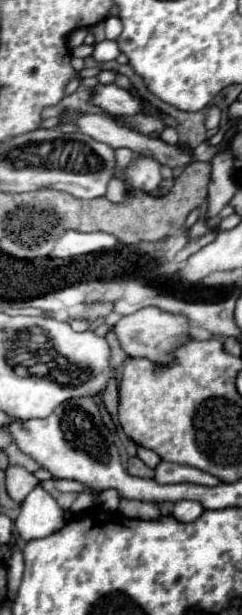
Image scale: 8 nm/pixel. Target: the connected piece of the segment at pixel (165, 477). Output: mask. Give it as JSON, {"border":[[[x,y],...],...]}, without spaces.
{"border":[[[162,461],[158,467],[156,467],[156,475],[154,475],[154,481],[158,485],[172,485],[172,483],[196,483],[196,485],[218,485],[220,479],[210,475],[210,473],[204,473],[196,467],[188,467],[188,465],[176,465],[176,463],[166,463]]]}

